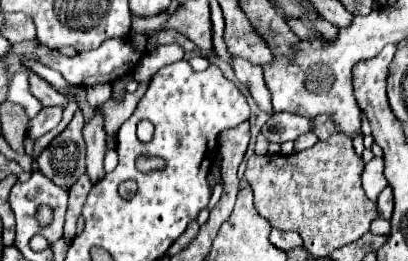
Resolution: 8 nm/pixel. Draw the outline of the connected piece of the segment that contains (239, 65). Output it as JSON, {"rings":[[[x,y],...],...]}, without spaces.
{"rings":[[[231,57],[231,67],[235,71],[235,77],[245,83],[255,99],[255,103],[263,109],[263,111],[273,111],[271,109],[271,97],[269,97],[269,91],[265,89],[265,81],[263,81],[263,69],[241,59],[241,57]]]}

